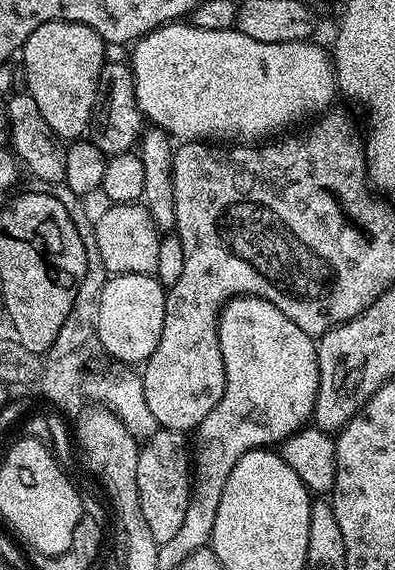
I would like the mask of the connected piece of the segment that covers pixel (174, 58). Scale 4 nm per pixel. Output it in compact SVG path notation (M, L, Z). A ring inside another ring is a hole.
M176 20L168 25L158 26L155 30L150 30L145 37L134 43L132 50L135 51L131 54L131 60L129 59L132 80L135 82L135 96L139 111L142 112L144 119L152 127L162 130L172 139L185 142L205 142L208 144L259 144L275 136L270 136L270 134L275 134L278 130L283 130L286 126L291 126L294 122L301 121L302 118L311 120L316 116L322 115L330 107L327 105L334 98L337 98L335 67L332 55L328 51L326 54L321 47L314 46L316 44L314 41L265 44L261 40L249 40L249 36L245 36L237 28L229 30L206 30L194 24L183 25L187 24Z

